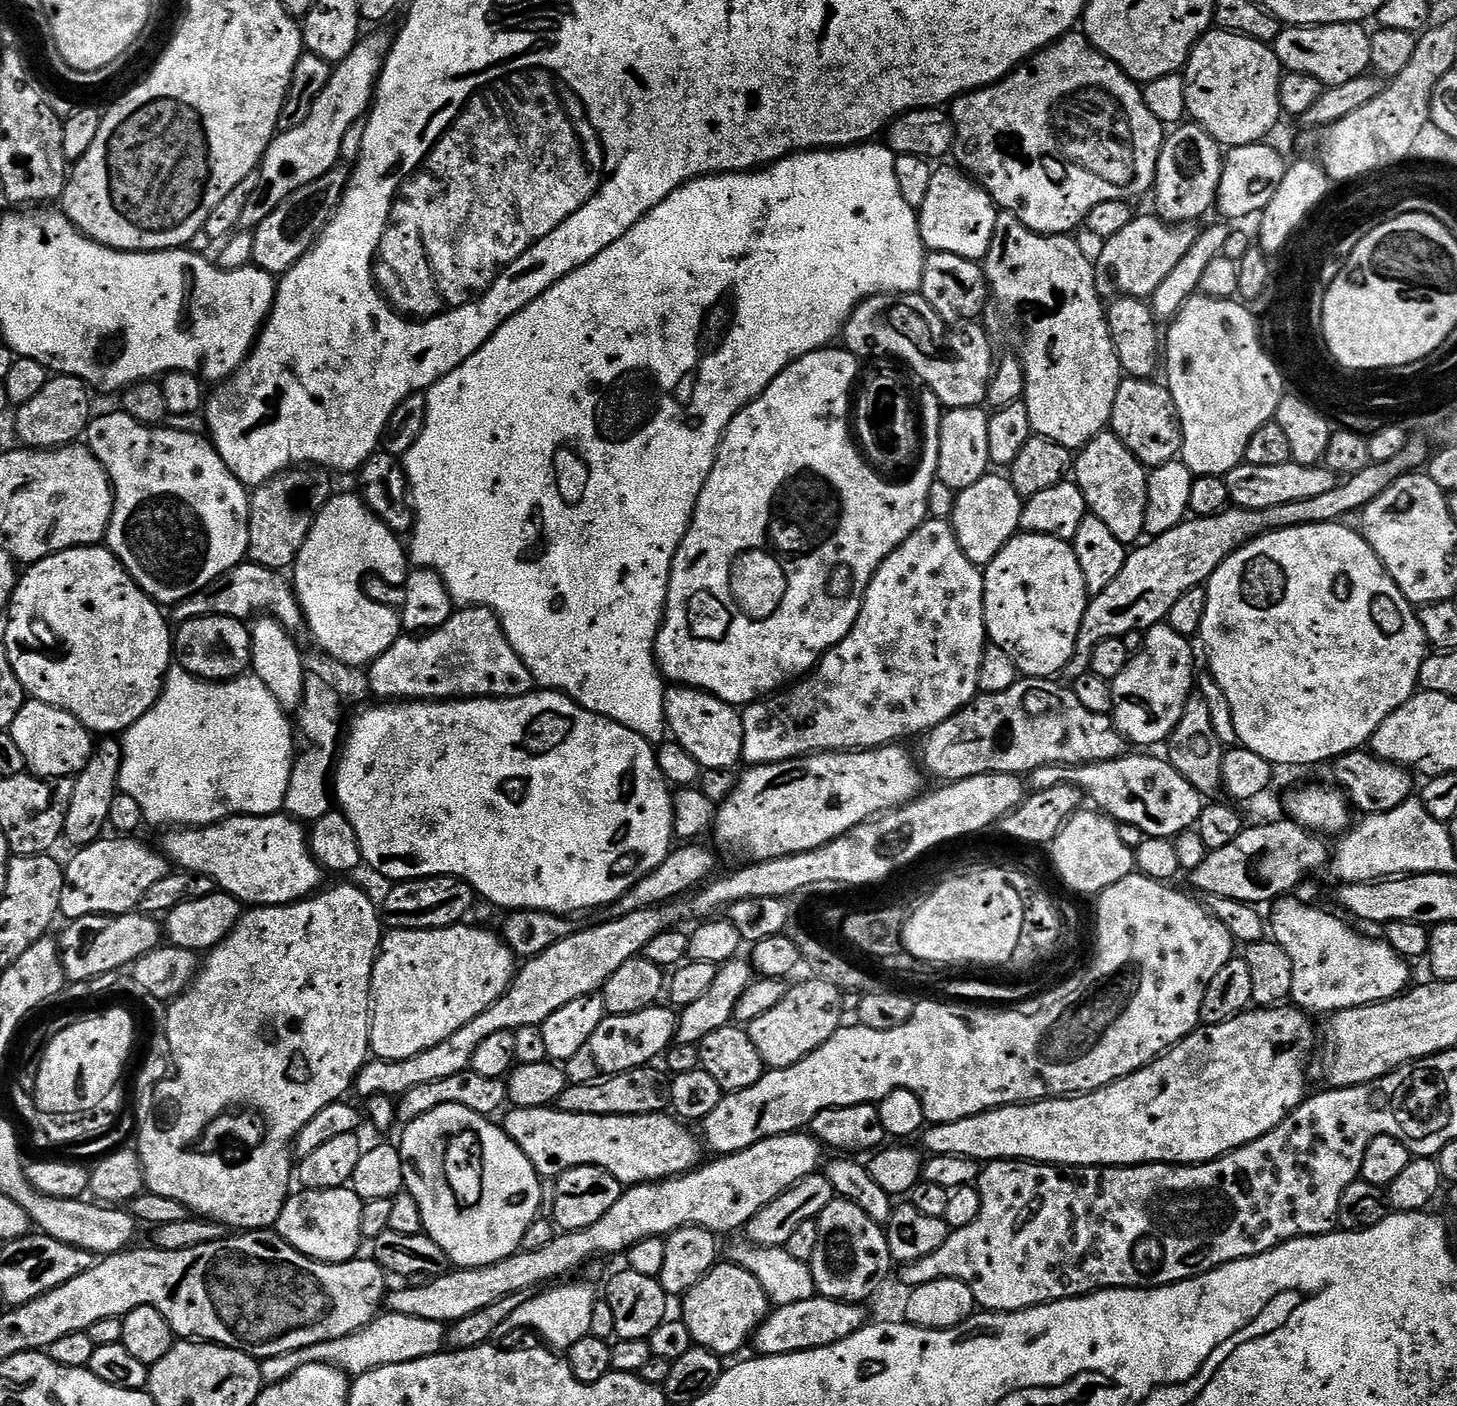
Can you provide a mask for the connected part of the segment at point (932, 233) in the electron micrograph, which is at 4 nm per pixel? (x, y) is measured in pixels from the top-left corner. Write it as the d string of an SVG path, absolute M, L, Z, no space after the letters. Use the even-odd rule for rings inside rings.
M937 167L926 186L926 194L918 210L922 242L928 252L958 254L958 258L980 262L990 250L998 209L985 188L959 167L951 167Z

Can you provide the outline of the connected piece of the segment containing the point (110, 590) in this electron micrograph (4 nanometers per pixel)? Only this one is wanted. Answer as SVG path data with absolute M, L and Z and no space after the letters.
M108 547L67 548L64 552L55 552L53 556L47 556L46 559L29 564L23 569L22 575L17 579L16 589L12 592L12 602L6 609L8 625L4 628L2 643L6 646L10 666L14 666L14 674L18 674L18 682L22 682L25 693L31 699L41 700L74 714L74 718L78 718L78 722L82 722L93 734L123 734L130 726L134 726L134 722L138 722L138 718L142 718L142 714L151 710L154 702L158 702L168 669L174 664L174 632L170 627L169 617L160 612L163 612L161 605L141 590L130 573L124 569L120 559Z

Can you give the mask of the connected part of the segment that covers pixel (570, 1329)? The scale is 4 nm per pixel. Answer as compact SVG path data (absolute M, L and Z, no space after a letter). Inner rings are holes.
M563 1284L541 1291L536 1294L541 1296L536 1296L533 1300L532 1297L525 1299L524 1304L518 1306L518 1310L514 1310L514 1314L510 1314L506 1322L502 1322L499 1335L508 1336L519 1328L533 1328L545 1340L541 1340L545 1345L556 1350L567 1350L574 1346L574 1342L578 1342L578 1338L586 1338L590 1334L590 1321L598 1293L588 1284Z

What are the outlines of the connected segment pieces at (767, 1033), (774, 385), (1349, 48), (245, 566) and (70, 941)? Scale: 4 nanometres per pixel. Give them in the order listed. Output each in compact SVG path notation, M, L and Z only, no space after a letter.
M812 979L801 984L793 983L778 1006L773 1006L767 1014L762 1014L762 1018L754 1018L754 1022L746 1025L758 1054L762 1054L765 1069L785 1068L802 1062L802 1058L814 1054L822 1042L841 1028L840 1011L844 1008L845 997L829 980Z
M829 346L806 354L786 366L786 370L782 370L782 374L778 374L778 378L766 386L758 399L751 400L724 431L714 466L710 470L710 478L706 486L702 486L702 494L696 503L692 520L688 523L686 538L682 538L674 554L664 621L660 623L660 633L656 639L656 662L665 681L686 688L701 688L733 706L754 704L761 698L781 691L789 682L813 671L824 653L842 642L846 634L850 634L860 613L864 592L870 586L873 574L880 568L880 563L898 545L906 542L906 538L910 538L910 534L914 534L920 524L929 519L928 495L932 481L936 479L938 466L941 402L933 392L924 390L922 394L919 393L919 408L928 411L928 460L924 460L924 469L920 471L920 476L916 476L916 480L912 480L912 484L904 488L887 488L880 484L880 480L876 480L876 476L868 476L868 468L863 468L861 460L856 460L852 448L848 448L848 436L844 436L844 404L848 396L848 380L852 380L852 372L856 368L858 358L840 346Z
M1363 23L1355 24L1310 24L1307 26L1288 26L1280 33L1276 40L1274 51L1280 59L1281 69L1297 72L1298 74L1310 74L1318 78L1325 86L1350 82L1350 78L1358 78L1365 75L1371 69L1370 42L1372 41L1369 29L1364 29Z
M245 562L224 576L219 576L210 586L198 590L190 598L175 605L170 612L173 625L179 626L187 620L207 616L229 616L235 620L251 621L254 614L267 614L277 620L287 632L300 634L305 631L304 611L296 597L293 585L283 580L279 571Z
M139 910L127 912L121 916L87 916L77 920L67 921L63 926L64 933L58 936L60 946L60 962L64 967L64 975L69 981L98 979L104 974L120 972L127 969L142 954L150 954L150 950L161 947L162 928L159 923L155 924L151 915Z

